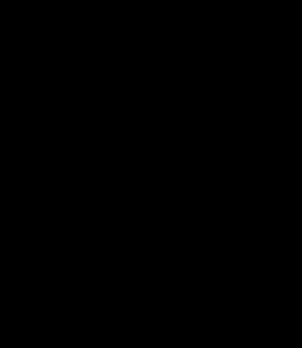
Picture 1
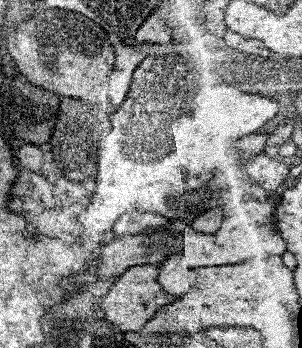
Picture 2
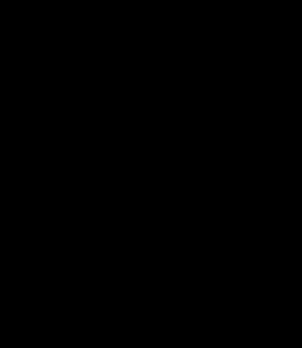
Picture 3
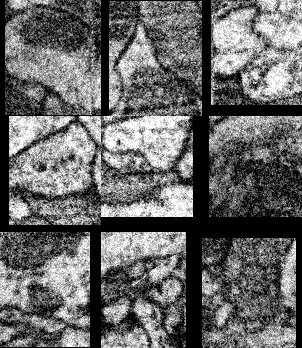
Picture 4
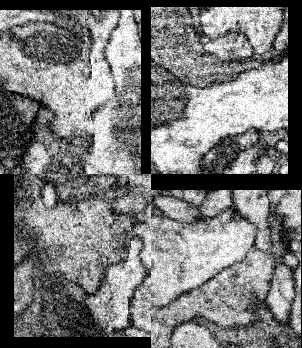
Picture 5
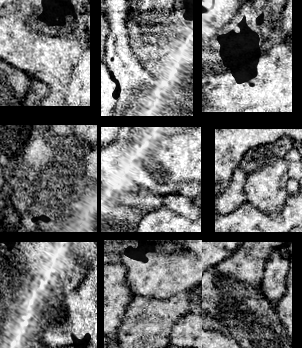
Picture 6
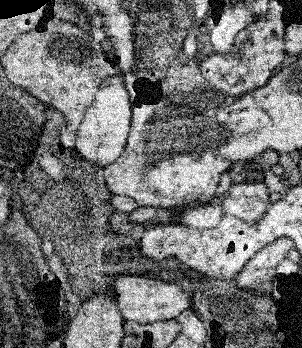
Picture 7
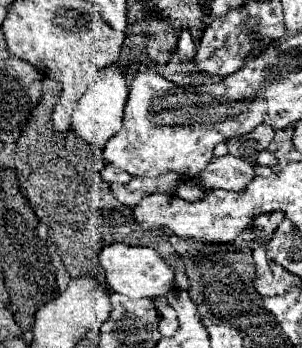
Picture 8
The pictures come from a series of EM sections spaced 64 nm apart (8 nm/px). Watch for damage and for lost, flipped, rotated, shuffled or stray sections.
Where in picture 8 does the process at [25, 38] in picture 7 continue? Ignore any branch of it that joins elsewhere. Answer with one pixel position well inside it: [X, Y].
[65, 39]

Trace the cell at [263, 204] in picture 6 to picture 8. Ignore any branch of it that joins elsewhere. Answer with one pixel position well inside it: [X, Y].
[225, 172]

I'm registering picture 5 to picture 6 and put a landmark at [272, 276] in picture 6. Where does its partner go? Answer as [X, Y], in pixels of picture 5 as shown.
[276, 278]

